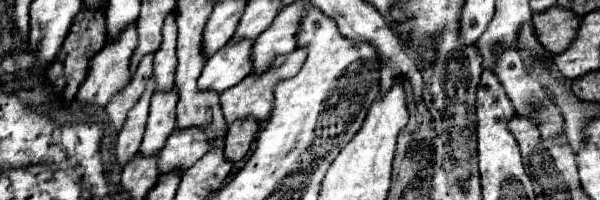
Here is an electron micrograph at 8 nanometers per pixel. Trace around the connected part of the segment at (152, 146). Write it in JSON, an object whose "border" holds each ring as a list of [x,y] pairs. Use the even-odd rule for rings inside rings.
{"border":[[[176,89],[158,91],[152,97],[150,117],[148,117],[144,141],[140,145],[142,155],[154,155],[164,147],[166,139],[170,137],[170,133],[176,127],[176,115],[174,115],[176,103],[178,103],[178,91]]]}

